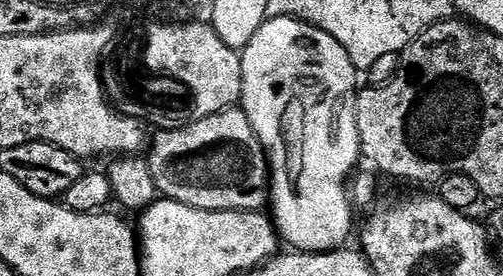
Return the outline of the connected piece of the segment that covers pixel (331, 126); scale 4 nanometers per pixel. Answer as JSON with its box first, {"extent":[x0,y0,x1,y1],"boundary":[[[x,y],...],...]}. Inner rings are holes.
{"extent":[240,17,362,253],"boundary":[[[269,17],[259,33],[251,37],[244,51],[240,52],[241,68],[243,69],[243,85],[241,86],[240,110],[244,111],[247,121],[251,121],[251,129],[256,133],[257,140],[261,142],[261,150],[265,153],[268,170],[271,172],[271,218],[277,228],[278,236],[290,243],[290,248],[301,253],[328,253],[336,251],[342,246],[341,243],[349,235],[353,227],[354,204],[351,202],[350,192],[347,190],[347,180],[354,174],[357,159],[362,158],[361,146],[359,145],[359,129],[355,121],[355,109],[357,108],[357,97],[359,86],[357,78],[359,72],[357,66],[347,57],[347,49],[331,37],[331,33],[323,33],[323,29],[312,27],[302,19],[288,19],[287,17]]]}

